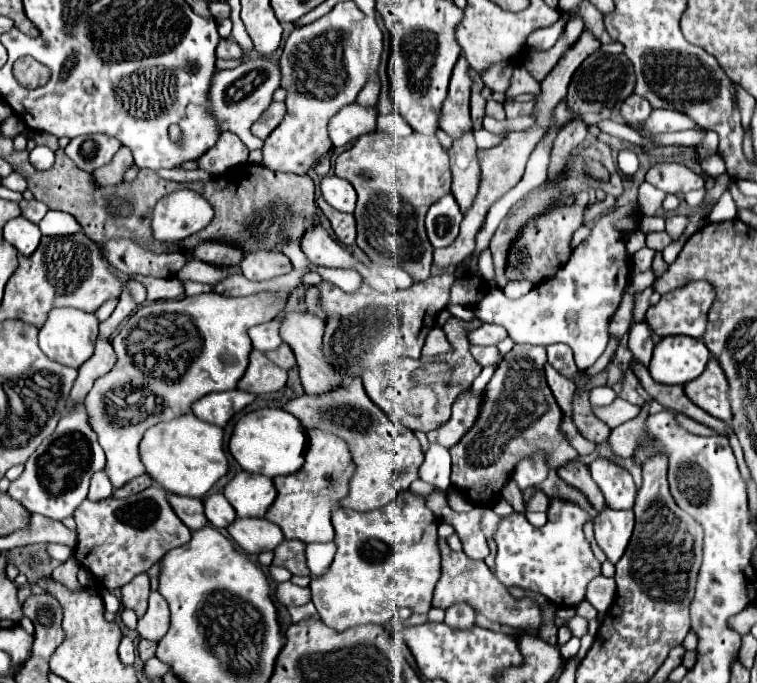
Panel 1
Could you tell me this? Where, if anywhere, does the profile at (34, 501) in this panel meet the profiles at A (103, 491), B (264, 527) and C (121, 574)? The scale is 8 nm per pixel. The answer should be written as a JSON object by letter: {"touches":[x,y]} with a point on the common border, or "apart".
{"A":{"touches":[90,480]},"B":"apart","C":{"touches":[78,506]}}

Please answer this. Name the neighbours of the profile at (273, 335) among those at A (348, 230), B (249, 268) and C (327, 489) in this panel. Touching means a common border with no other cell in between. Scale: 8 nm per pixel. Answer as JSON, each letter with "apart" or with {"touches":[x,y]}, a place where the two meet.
{"A":"apart","B":"apart","C":"apart"}

